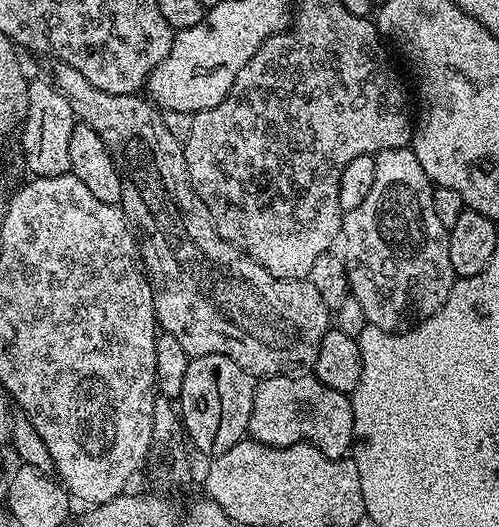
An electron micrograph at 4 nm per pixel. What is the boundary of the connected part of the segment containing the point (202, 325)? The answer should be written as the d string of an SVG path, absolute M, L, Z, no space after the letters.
M52 61L50 81L69 100L76 119L93 128L110 152L121 176L121 205L141 239L141 261L155 293L155 321L162 333L174 336L191 358L206 354L229 356L245 372L262 380L276 374L302 375L315 369L321 336L333 318L317 288L302 278L278 278L257 264L248 254L226 242L209 216L209 208L197 196L187 175L183 143L165 128L162 113L139 94L101 92L77 68Z

